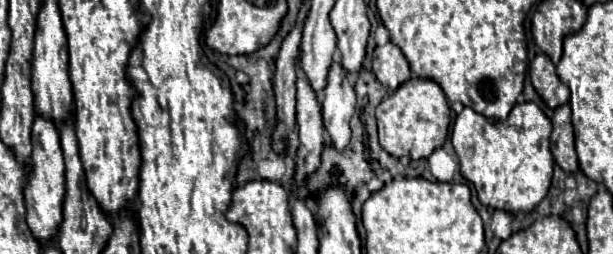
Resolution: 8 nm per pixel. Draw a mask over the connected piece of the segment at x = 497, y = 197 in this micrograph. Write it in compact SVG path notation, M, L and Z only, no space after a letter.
M523 102L523 104L517 104L509 112L509 118L503 122L487 120L485 116L473 112L471 108L465 108L455 118L451 142L459 158L461 174L475 186L477 198L483 206L489 206L493 210L505 210L509 214L517 214L517 212L529 214L547 196L551 186L553 156L549 150L549 134L551 134L551 120L543 114L543 110L533 102Z

